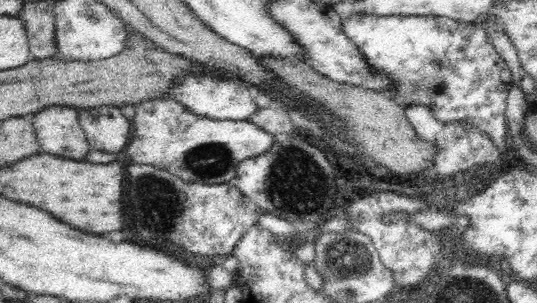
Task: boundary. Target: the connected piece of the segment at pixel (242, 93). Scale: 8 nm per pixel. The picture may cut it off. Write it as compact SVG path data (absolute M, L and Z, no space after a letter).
M192 73L182 77L184 81L180 81L174 89L164 93L164 97L174 97L174 100L184 104L196 115L218 121L246 121L259 109L254 102L254 90L240 79L222 79L207 73Z

